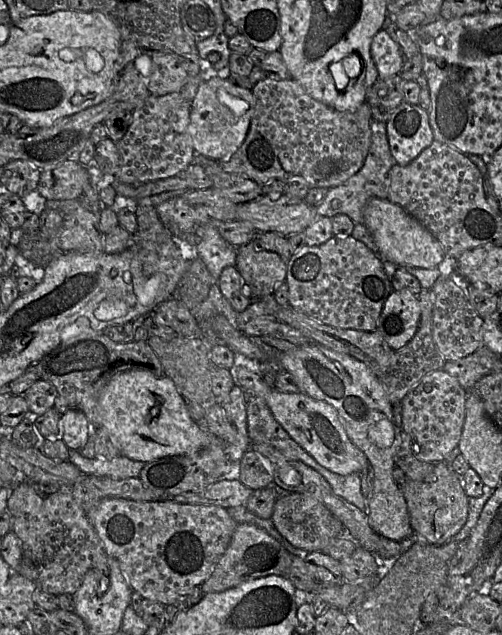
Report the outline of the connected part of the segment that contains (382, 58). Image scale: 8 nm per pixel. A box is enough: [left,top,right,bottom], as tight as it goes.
[371,29,405,80]

